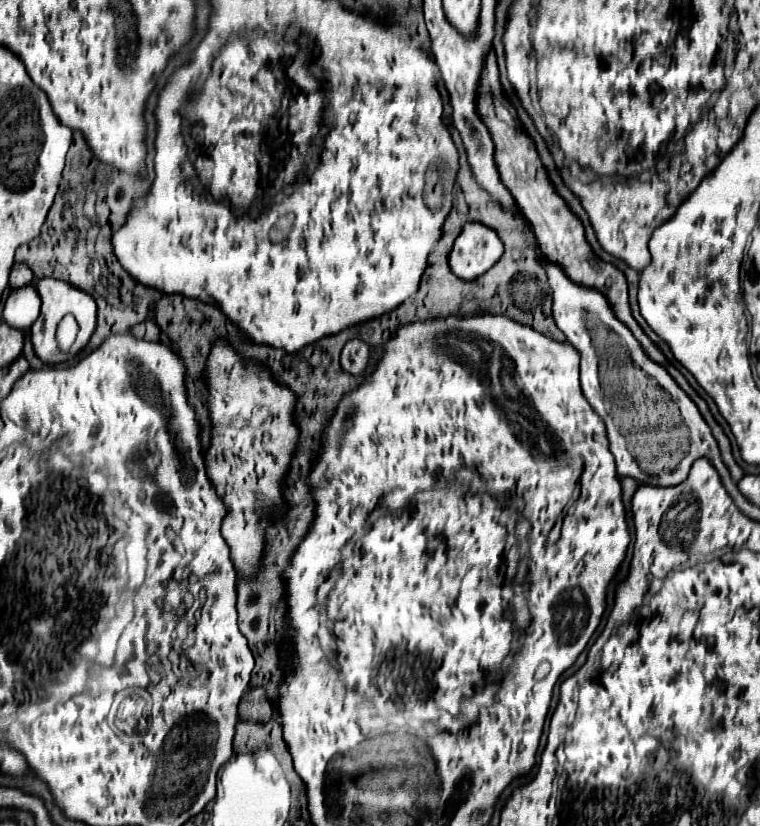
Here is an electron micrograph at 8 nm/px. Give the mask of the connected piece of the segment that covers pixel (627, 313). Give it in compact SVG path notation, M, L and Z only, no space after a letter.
M491 52L489 58L487 58L487 62L485 62L485 70L483 70L481 84L479 84L477 110L479 110L479 116L483 118L483 122L489 126L489 132L491 132L491 136L493 136L493 142L495 142L495 162L501 162L501 164L499 164L501 180L503 180L503 184L511 190L511 194L513 194L515 202L519 204L521 212L525 214L525 218L531 222L531 226L533 226L533 230L535 230L535 234L537 234L537 242L539 242L543 254L545 254L547 258L555 258L553 262L559 262L559 264L563 266L565 274L567 274L573 282L579 282L579 284L597 288L597 290L601 290L601 292L609 298L609 302L611 302L611 306L613 306L617 318L621 318L621 322L625 322L625 324L631 328L631 332L633 332L635 338L641 342L641 346L643 346L643 350L647 352L647 356L649 356L649 358L655 358L655 362L663 364L663 366L669 370L669 374L675 378L675 382L677 382L679 386L683 386L683 390L689 394L689 398L697 404L697 408L699 408L699 412L703 414L705 422L711 426L711 430L713 430L713 434L715 434L715 440L719 442L719 448L721 448L721 456L723 456L725 466L729 468L729 472L731 472L731 476L735 478L735 482L739 482L739 480L743 478L743 470L735 464L733 454L731 454L729 438L725 436L725 432L721 430L721 426L715 422L715 418L713 418L713 414L709 412L705 400L689 386L689 382L685 380L685 376L667 360L667 356L657 348L657 344L653 344L653 342L649 340L649 336L643 332L643 328L641 328L641 326L637 324L637 320L633 318L631 308L629 308L629 296L627 296L627 280L625 280L623 272L617 270L613 264L607 264L607 262L603 262L603 260L599 260L599 268L601 268L599 272L589 264L589 258L591 258L593 254L591 254L589 242L585 240L583 224L581 224L581 220L571 212L571 208L567 206L567 202L557 194L553 182L547 178L547 168L543 168L543 162L541 162L541 158L539 158L539 154L537 154L537 148L535 148L535 144L533 144L533 138L523 130L523 126L521 126L521 122L519 122L519 116L517 116L517 112L515 112L513 102L505 96L503 88L499 86L499 68L497 68L497 56L495 56L495 52Z

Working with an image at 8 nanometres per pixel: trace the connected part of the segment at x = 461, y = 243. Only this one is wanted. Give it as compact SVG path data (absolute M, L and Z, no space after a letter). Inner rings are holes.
M469 222L457 236L449 254L449 266L455 276L473 280L487 272L503 256L503 242L495 230Z

